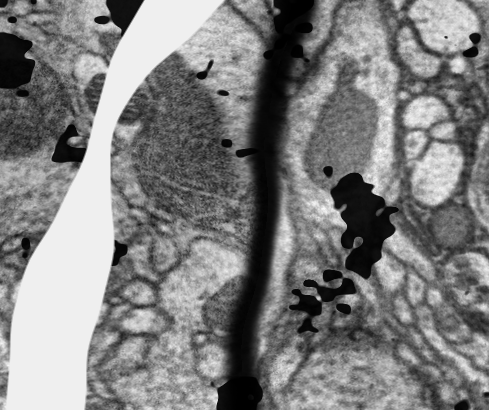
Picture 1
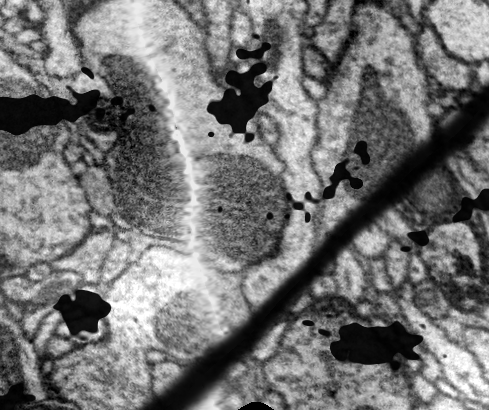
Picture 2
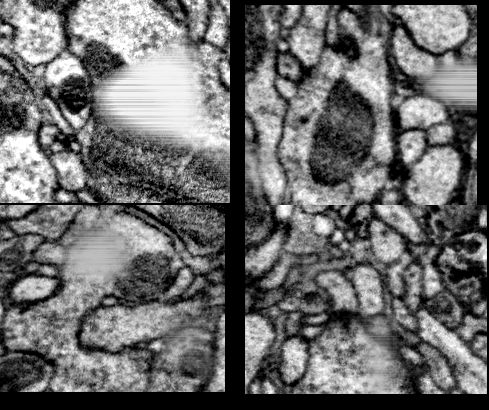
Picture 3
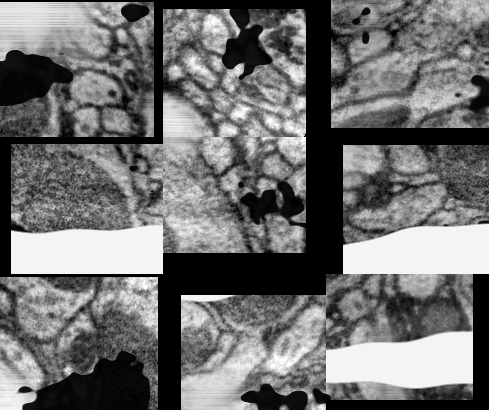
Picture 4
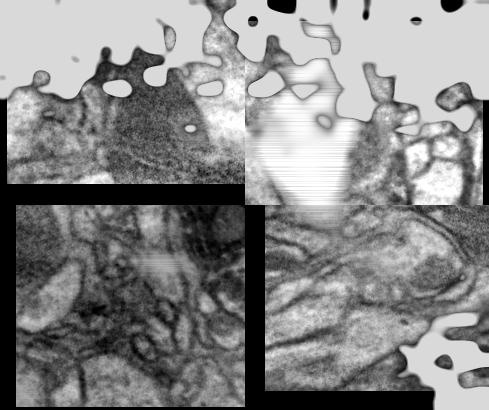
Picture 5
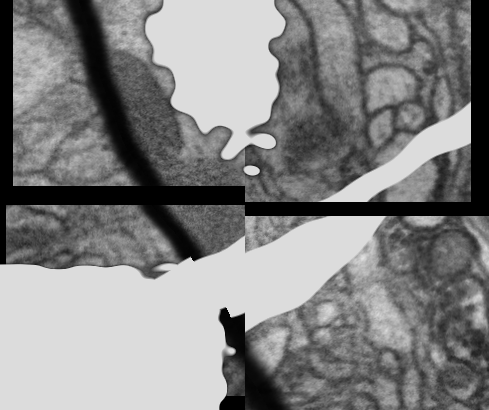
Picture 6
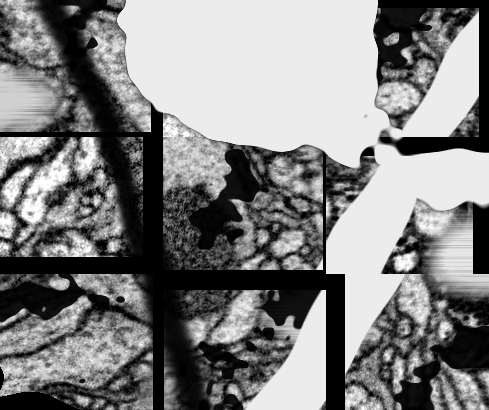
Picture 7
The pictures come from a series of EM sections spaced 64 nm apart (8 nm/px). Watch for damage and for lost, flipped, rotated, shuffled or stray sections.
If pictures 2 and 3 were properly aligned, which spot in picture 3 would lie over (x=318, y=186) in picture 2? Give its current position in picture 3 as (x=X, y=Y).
(x=286, y=179)

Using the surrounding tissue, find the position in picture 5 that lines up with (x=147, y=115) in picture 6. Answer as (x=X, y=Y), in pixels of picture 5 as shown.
(x=178, y=120)

